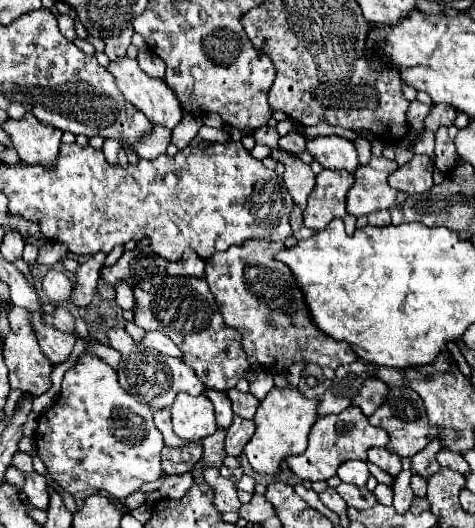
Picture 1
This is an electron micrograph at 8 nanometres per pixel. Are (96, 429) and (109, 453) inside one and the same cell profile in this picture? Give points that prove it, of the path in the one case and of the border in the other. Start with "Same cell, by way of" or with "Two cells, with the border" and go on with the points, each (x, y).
Same cell, by way of (105, 441)

